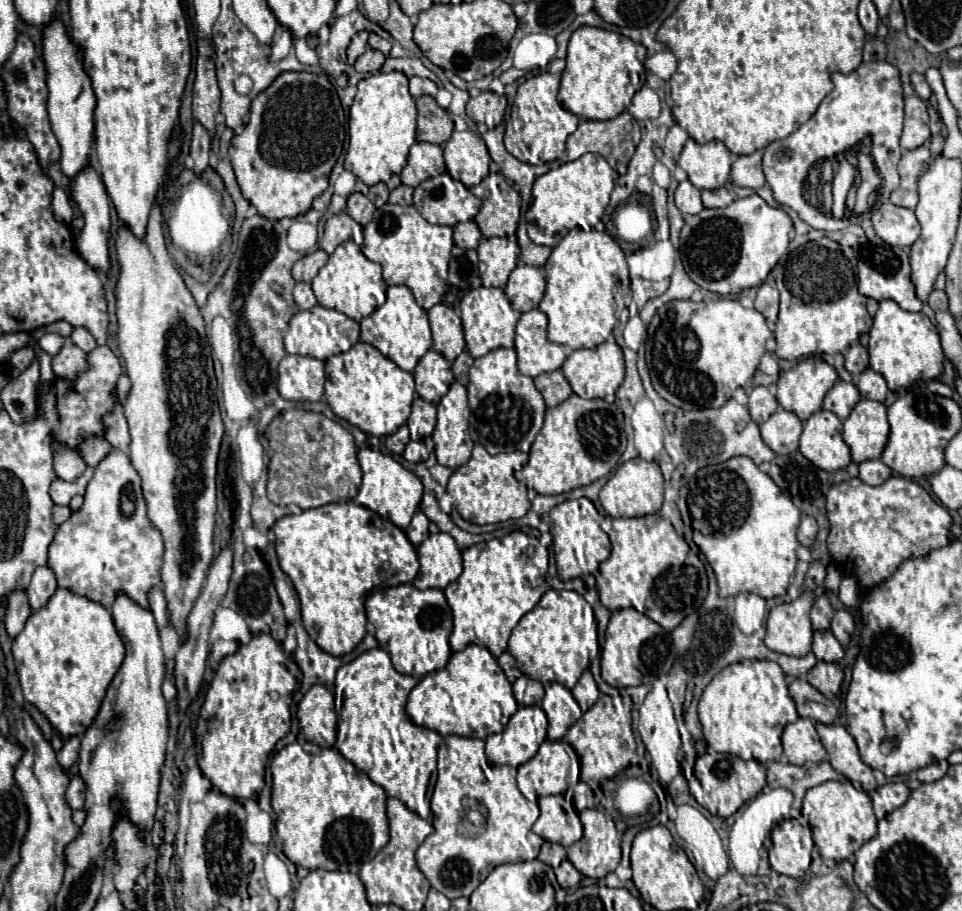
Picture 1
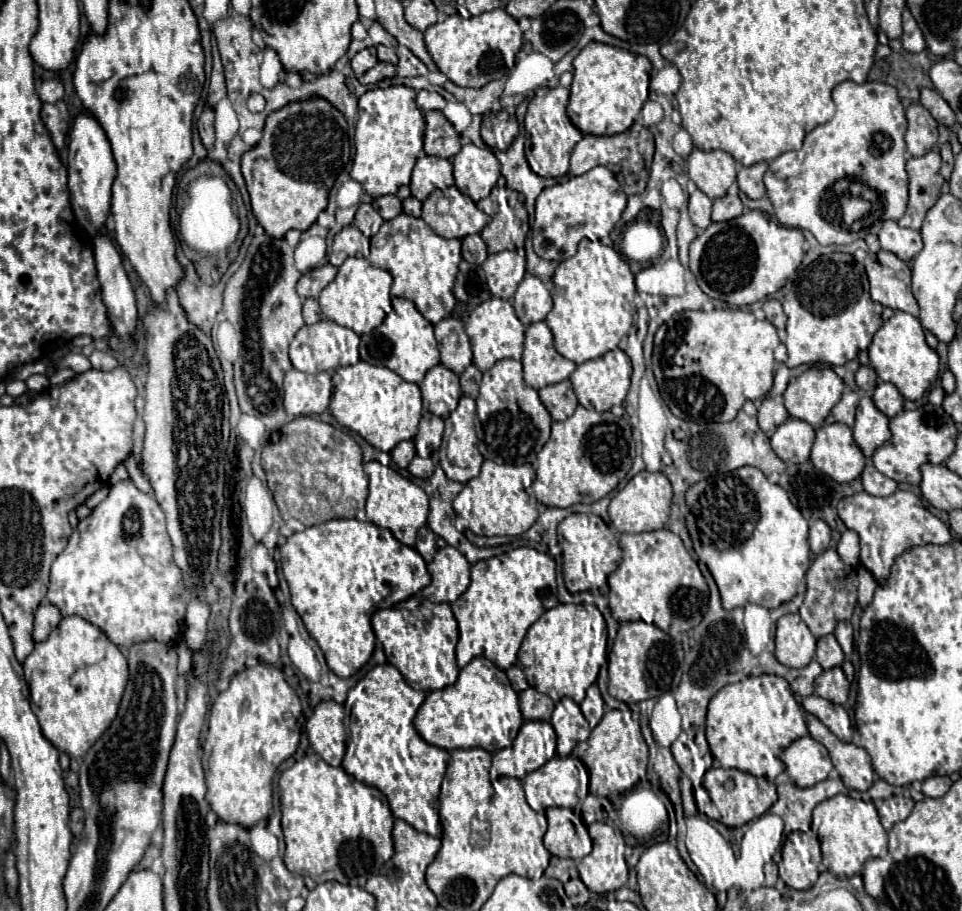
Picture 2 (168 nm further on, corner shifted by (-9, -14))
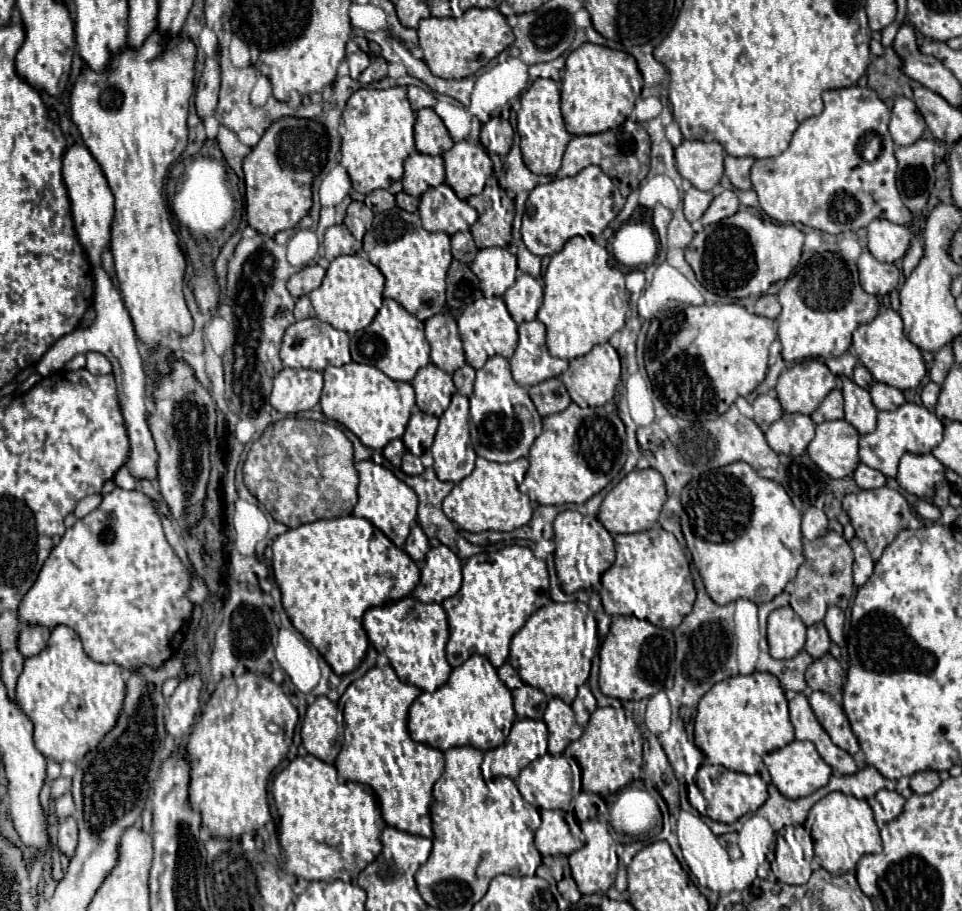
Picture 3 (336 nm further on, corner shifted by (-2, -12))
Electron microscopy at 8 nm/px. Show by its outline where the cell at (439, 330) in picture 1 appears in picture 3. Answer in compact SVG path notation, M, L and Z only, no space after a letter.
M444 313L430 317L426 321L426 339L430 341L430 347L432 347L432 353L430 353L432 363L444 369L446 373L454 373L466 363L462 339L454 317Z

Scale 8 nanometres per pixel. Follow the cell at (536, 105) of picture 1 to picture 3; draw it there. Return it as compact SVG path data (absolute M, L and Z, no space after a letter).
M536 79L522 95L522 107L517 112L517 133L524 163L532 173L554 177L562 165L562 155L572 135L568 133L560 113L560 87L552 79Z

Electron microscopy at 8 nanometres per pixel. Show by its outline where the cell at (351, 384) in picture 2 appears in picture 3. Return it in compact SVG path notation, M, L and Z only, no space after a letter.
M346 363L342 367L324 369L324 391L322 391L322 413L350 429L366 447L382 451L392 439L404 435L412 415L414 389L410 383L392 381L380 369L362 363Z

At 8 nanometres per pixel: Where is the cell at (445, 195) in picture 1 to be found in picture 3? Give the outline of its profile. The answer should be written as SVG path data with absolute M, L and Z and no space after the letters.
M446 183L432 188L431 193L426 191L422 195L418 209L422 227L426 231L442 231L454 235L458 231L468 231L478 221L476 209L460 199Z

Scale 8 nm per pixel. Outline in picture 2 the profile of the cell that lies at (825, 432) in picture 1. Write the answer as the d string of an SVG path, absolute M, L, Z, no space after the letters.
M823 425L817 431L811 449L811 463L837 483L849 483L857 479L865 467L865 461L867 459L847 425Z

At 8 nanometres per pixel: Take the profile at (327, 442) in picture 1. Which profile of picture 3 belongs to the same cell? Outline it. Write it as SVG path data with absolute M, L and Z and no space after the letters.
M286 417L272 423L258 441L252 443L244 463L244 483L250 493L286 527L298 527L318 519L348 517L358 501L358 473L354 469L354 449L336 423L322 423L304 417Z

